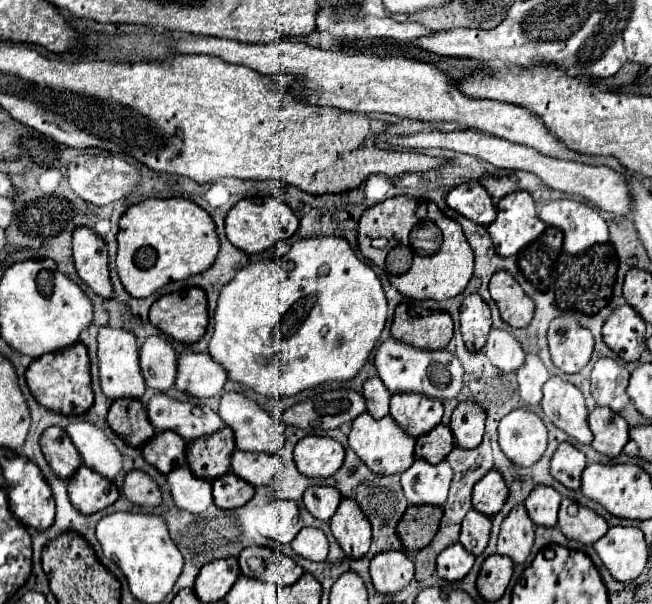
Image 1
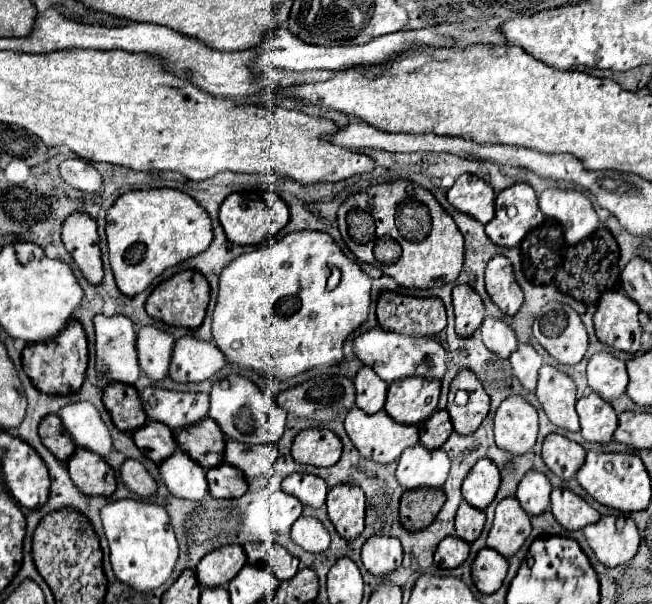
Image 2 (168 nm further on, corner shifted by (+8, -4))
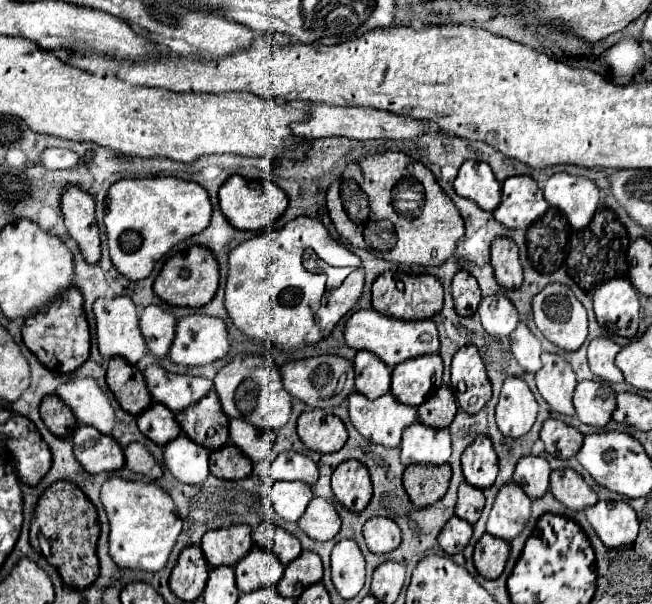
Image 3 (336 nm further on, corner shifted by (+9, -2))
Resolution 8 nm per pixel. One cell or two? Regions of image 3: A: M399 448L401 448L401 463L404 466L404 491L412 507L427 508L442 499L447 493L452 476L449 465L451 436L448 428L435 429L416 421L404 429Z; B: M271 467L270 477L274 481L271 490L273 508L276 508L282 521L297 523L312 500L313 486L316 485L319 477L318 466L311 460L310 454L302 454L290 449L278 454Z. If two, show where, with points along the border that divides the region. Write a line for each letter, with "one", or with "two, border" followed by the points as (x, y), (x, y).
A: two, border (448, 463), (442, 465), (408, 465), (404, 469)
B: two, border (274, 481), (303, 481), (312, 487)

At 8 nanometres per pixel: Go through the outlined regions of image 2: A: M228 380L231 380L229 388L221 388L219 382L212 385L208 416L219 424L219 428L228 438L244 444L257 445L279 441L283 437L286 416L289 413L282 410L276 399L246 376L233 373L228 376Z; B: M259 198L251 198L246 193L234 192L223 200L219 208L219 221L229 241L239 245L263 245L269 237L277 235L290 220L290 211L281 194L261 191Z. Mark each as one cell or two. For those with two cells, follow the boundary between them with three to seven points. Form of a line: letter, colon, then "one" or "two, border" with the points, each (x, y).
A: one
B: one

